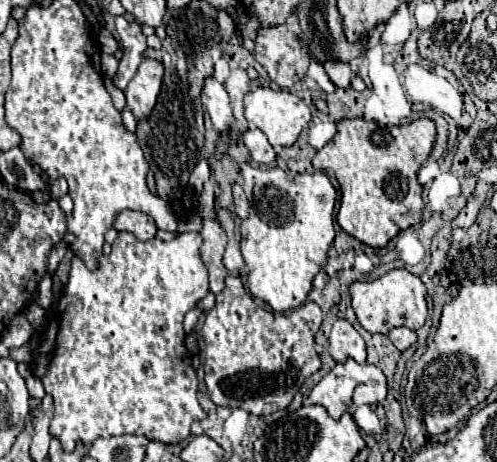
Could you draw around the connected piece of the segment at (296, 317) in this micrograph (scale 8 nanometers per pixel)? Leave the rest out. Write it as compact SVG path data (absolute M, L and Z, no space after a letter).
M228 275L224 289L216 295L216 305L208 311L202 327L202 337L206 343L204 379L210 399L216 405L232 409L240 407L252 415L272 415L278 409L286 409L304 379L320 369L320 355L314 349L314 333L320 329L320 323L322 311L314 301L306 301L286 313L266 311L254 303L238 277Z

